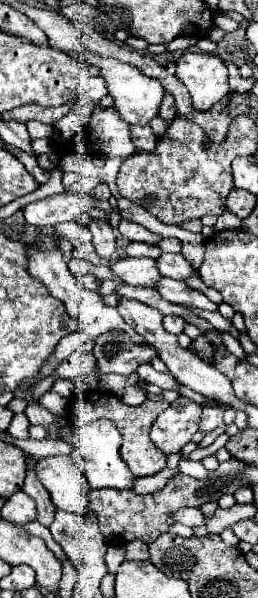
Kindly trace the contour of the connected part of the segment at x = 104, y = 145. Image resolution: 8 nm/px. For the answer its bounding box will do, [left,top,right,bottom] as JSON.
[88,105,136,161]

